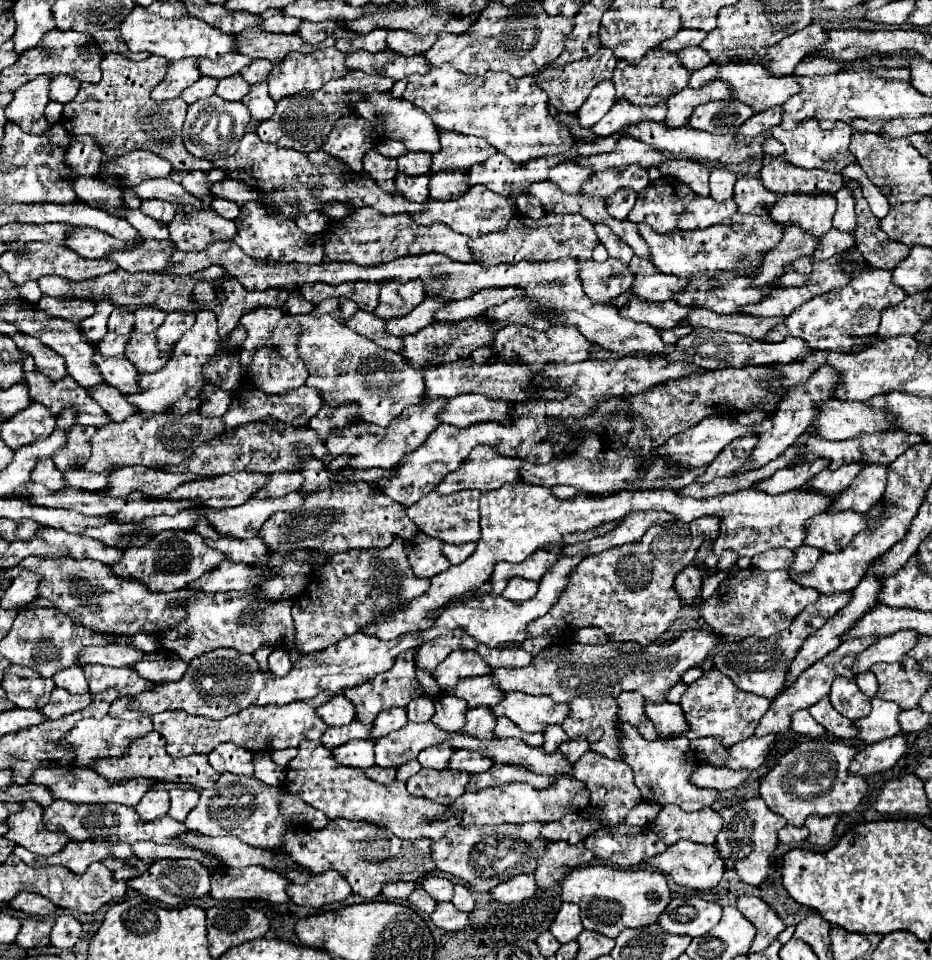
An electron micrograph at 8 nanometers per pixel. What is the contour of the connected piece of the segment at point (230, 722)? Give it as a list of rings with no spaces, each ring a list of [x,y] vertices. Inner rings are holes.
[[[320,692],[320,696],[314,696],[314,700],[298,700],[284,706],[246,708],[224,720],[190,716],[182,710],[170,710],[154,716],[154,730],[166,738],[166,752],[174,758],[184,758],[190,754],[210,754],[222,742],[232,742],[250,752],[272,752],[292,746],[296,748],[300,740],[320,740],[320,736],[326,732],[328,726],[324,726],[324,722],[316,716],[316,708],[330,698],[332,696],[328,692]]]

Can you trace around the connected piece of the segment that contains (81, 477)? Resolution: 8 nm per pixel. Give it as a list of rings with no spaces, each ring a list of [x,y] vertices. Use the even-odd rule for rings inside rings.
[[[68,470],[64,472],[64,480],[68,488],[76,488],[76,490],[86,490],[86,492],[98,492],[106,486],[106,478],[110,472],[102,472],[102,474],[94,474],[94,472],[86,472],[86,470]]]

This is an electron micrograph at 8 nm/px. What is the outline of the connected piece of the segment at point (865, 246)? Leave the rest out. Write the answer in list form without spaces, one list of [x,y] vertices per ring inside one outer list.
[[[844,180],[844,186],[854,192],[856,198],[856,216],[858,216],[858,228],[856,228],[856,248],[864,254],[864,258],[872,264],[872,268],[884,268],[892,270],[894,264],[900,264],[906,258],[906,252],[896,246],[890,252],[890,238],[886,232],[882,232],[878,218],[870,212],[868,202],[862,196],[862,188],[858,180]]]

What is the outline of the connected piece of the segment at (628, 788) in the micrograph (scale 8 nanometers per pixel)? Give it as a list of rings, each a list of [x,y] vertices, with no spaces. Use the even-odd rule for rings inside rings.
[[[588,750],[578,762],[572,764],[572,774],[576,772],[576,780],[582,780],[588,790],[592,792],[592,802],[602,806],[602,816],[598,818],[598,824],[602,826],[616,826],[622,824],[626,814],[642,800],[640,790],[636,788],[632,768],[626,768],[622,760],[610,760],[594,750]]]

